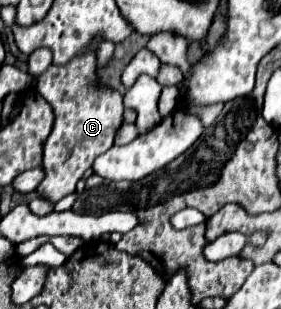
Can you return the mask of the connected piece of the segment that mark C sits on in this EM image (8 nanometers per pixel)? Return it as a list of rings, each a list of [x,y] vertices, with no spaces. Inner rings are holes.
[[[99,39],[89,43],[89,51],[73,58],[65,65],[51,65],[37,77],[33,87],[53,107],[55,125],[45,141],[43,169],[45,179],[37,187],[43,199],[57,203],[61,197],[75,191],[77,181],[93,165],[93,161],[111,149],[117,129],[123,123],[123,97],[113,89],[95,87],[95,49]]]

